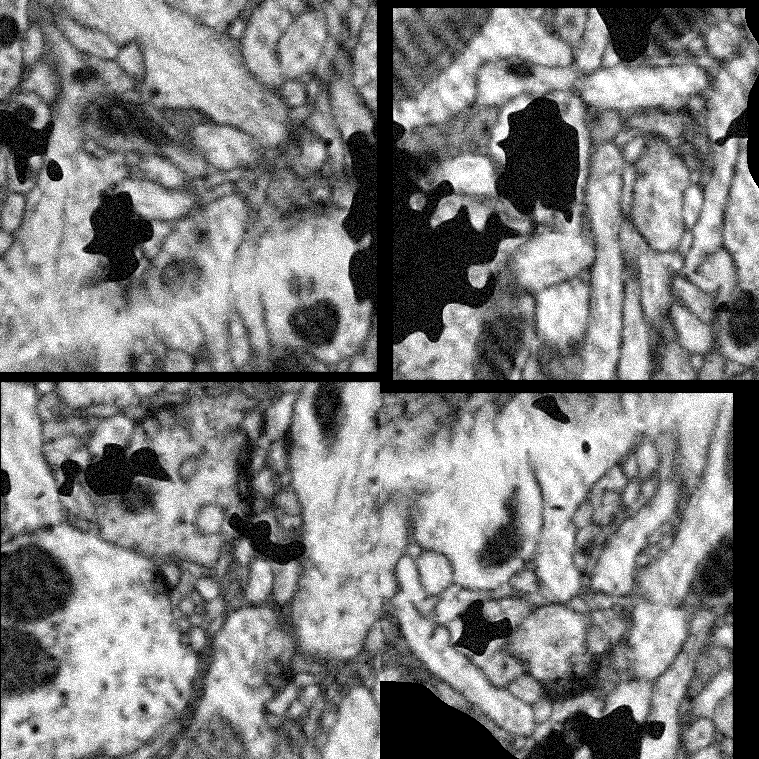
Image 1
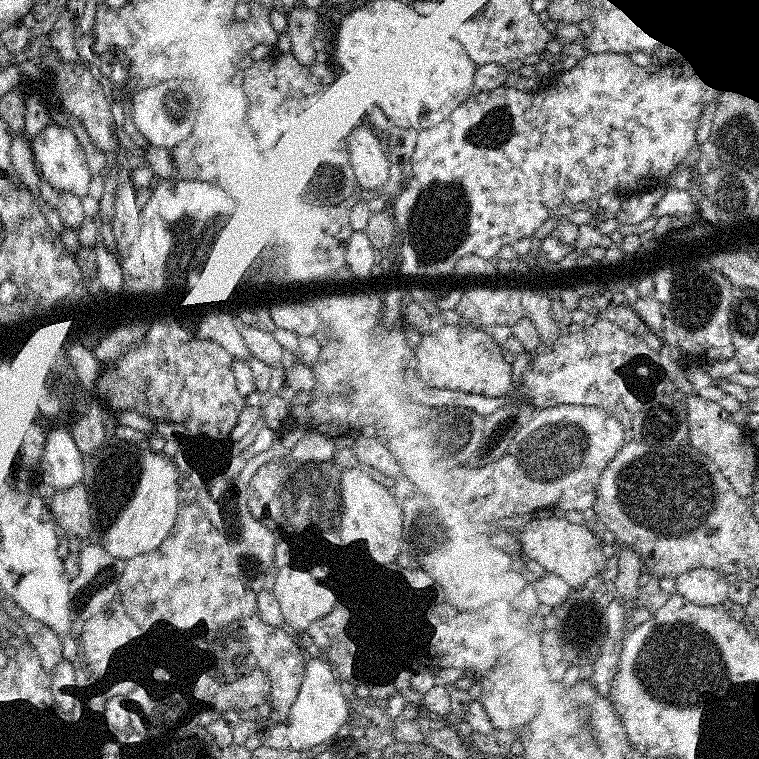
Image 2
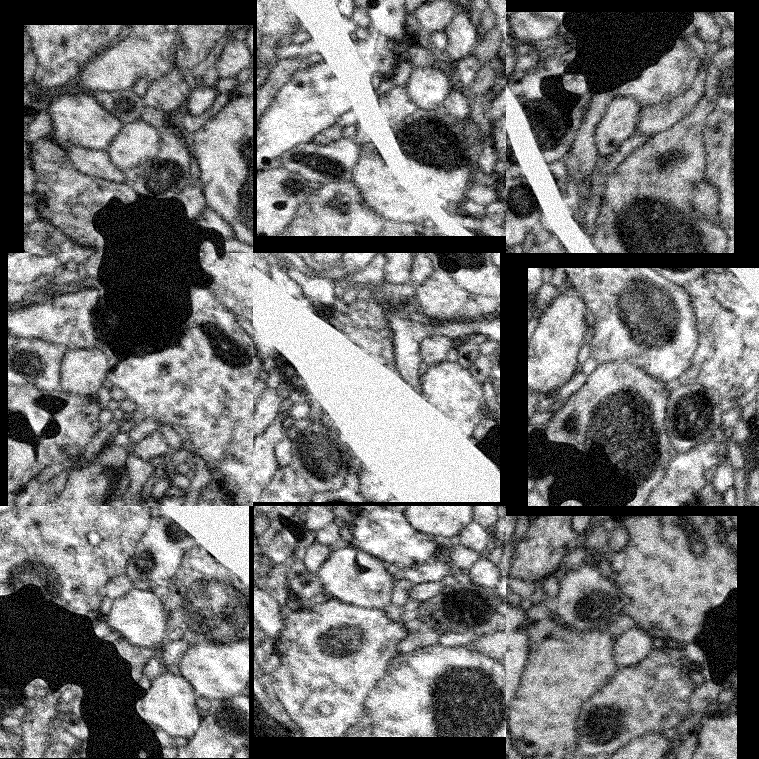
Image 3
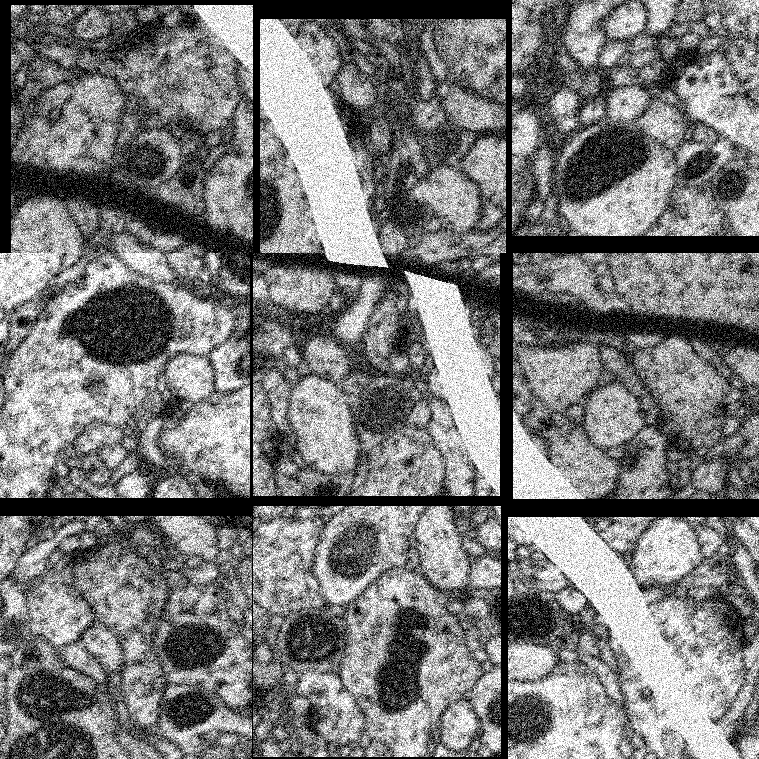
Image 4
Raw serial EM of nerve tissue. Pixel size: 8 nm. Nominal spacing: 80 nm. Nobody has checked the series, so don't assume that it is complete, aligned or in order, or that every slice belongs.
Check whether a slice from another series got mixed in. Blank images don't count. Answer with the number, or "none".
1

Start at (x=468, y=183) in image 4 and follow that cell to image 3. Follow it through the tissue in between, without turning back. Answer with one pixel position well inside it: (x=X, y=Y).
(x=137, y=142)

